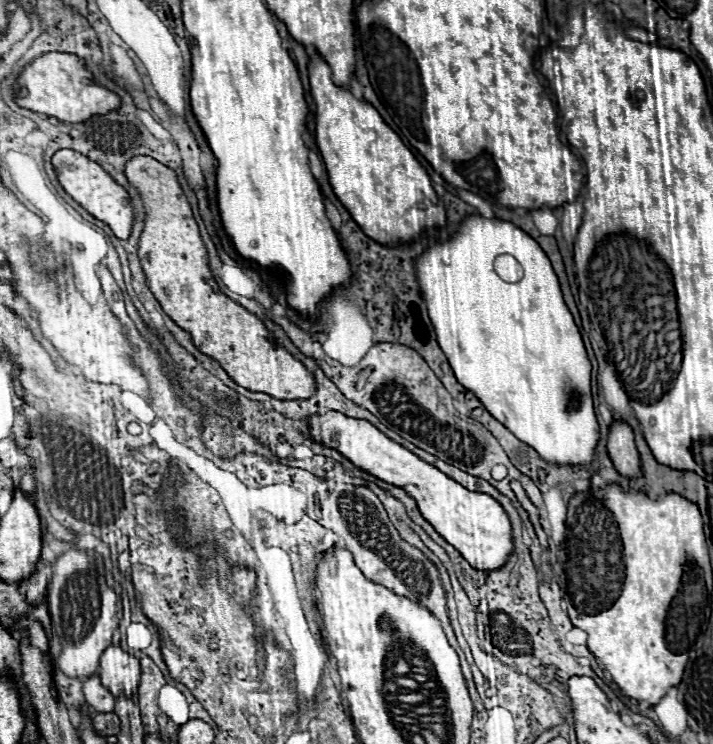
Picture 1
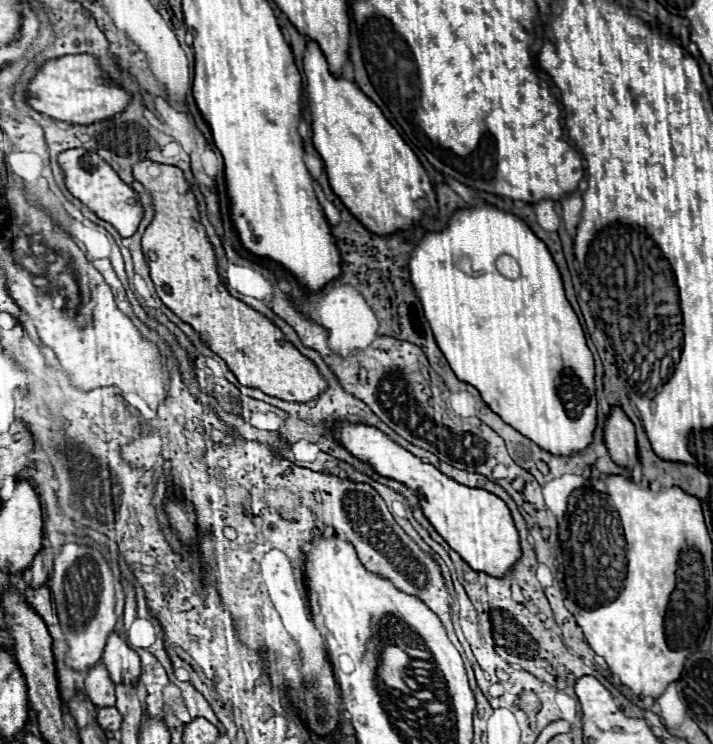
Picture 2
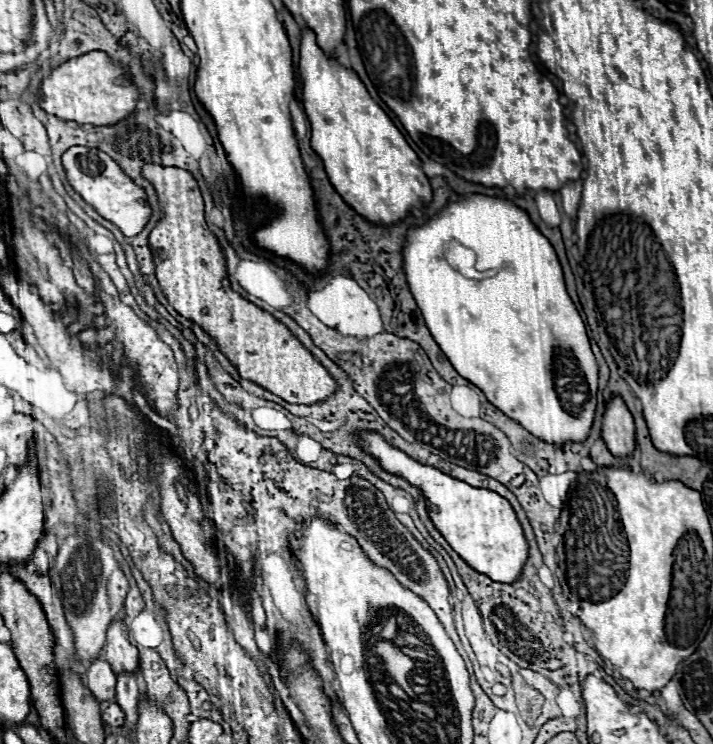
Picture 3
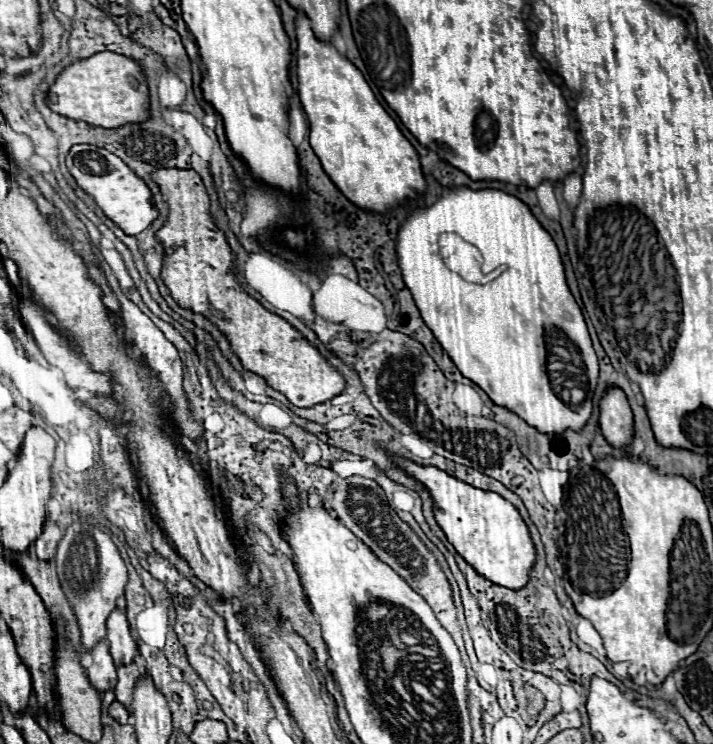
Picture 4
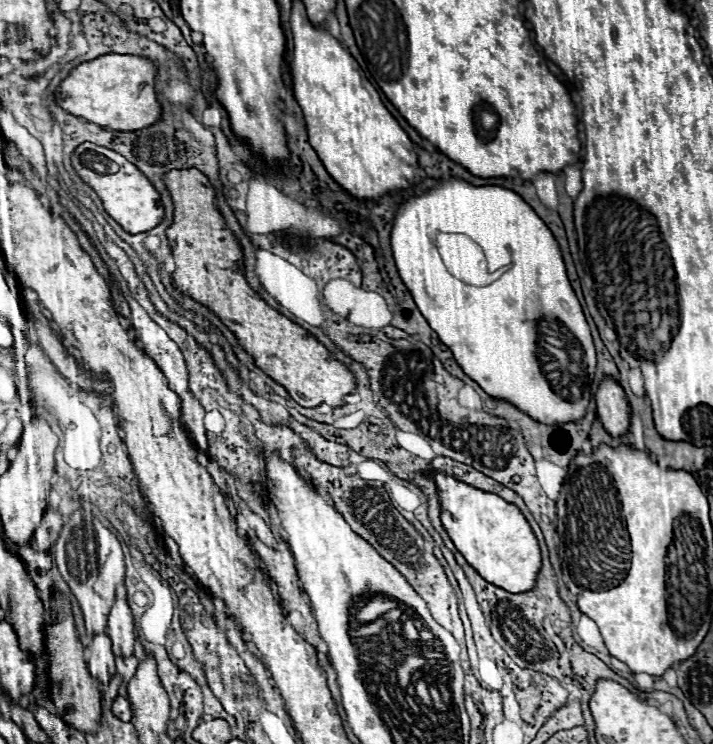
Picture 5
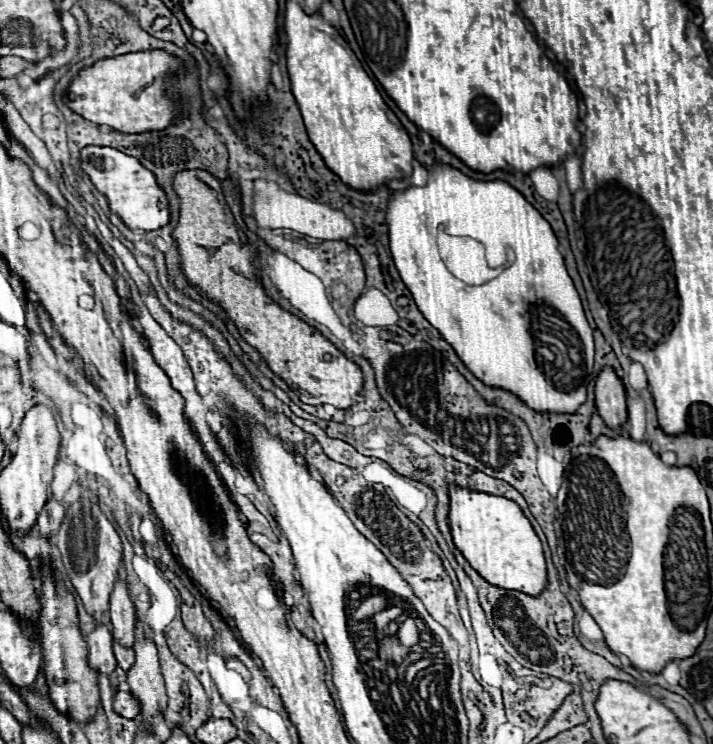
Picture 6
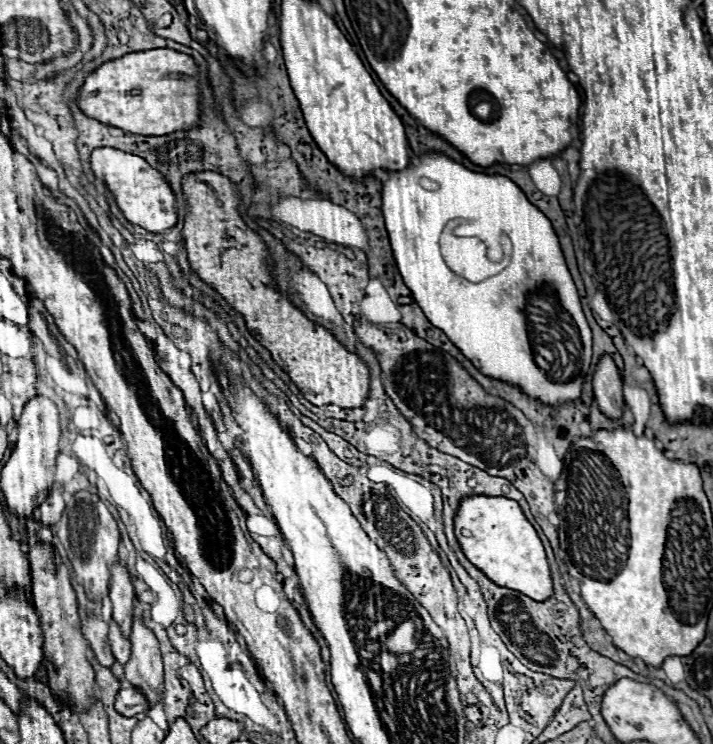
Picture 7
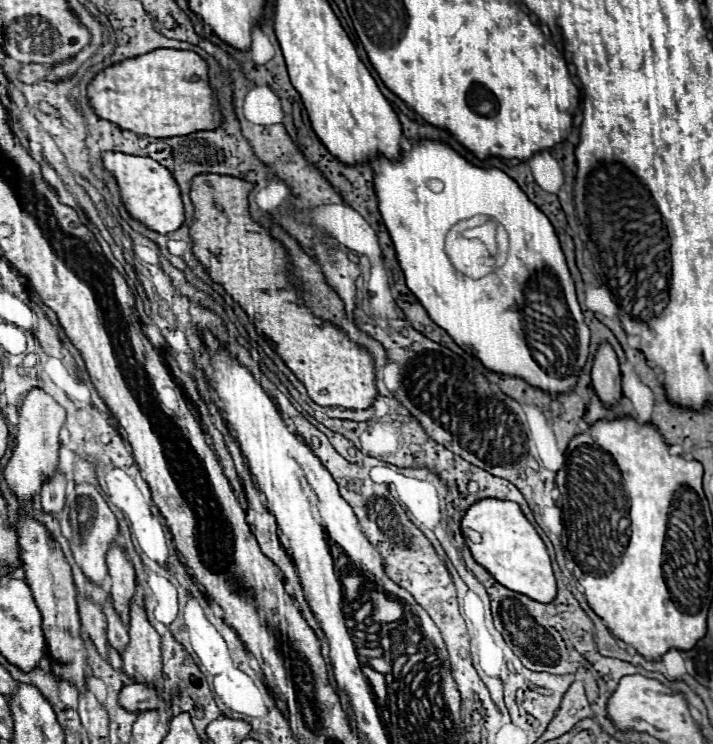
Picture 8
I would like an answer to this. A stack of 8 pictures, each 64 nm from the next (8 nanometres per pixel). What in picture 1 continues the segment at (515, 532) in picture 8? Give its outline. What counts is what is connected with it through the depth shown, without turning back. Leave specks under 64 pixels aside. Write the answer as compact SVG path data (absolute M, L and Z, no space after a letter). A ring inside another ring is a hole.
M328 412L308 418L306 422L306 434L314 442L336 448L362 470L374 474L384 482L404 488L418 502L422 516L448 544L452 544L464 556L470 566L474 566L476 570L500 570L508 562L510 554L514 552L512 526L506 510L498 500L482 492L466 490L462 484L454 482L436 466L424 462L404 446L396 444L366 420L348 418L340 412Z

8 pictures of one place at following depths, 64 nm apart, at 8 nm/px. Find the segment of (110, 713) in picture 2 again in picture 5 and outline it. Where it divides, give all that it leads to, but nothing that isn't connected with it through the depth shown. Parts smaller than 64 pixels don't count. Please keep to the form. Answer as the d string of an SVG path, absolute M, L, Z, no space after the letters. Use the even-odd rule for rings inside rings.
M118 696L118 698L114 700L114 704L112 704L112 712L114 712L120 720L130 722L130 720L132 720L132 706L130 706L130 700L124 698L124 696Z

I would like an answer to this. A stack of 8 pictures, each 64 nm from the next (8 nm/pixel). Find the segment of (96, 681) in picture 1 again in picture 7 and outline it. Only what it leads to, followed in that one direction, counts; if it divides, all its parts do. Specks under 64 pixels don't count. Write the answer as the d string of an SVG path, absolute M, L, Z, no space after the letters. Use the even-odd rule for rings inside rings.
M90 614L90 616L84 616L82 618L82 624L84 624L84 638L90 642L98 662L106 668L110 668L114 664L114 656L110 652L110 644L108 644L108 624L96 616L96 614Z

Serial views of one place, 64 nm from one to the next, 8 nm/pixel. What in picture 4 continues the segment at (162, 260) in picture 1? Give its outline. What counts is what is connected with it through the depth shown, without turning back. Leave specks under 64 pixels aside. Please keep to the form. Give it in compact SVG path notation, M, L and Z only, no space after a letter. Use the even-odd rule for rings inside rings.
M164 168L156 170L152 178L158 182L164 200L170 208L168 222L156 234L170 254L172 264L162 268L162 278L172 292L172 298L182 306L210 318L230 340L232 350L242 360L244 368L260 374L266 382L286 394L286 398L300 406L312 408L328 402L346 390L342 374L328 364L328 360L284 318L268 312L258 300L244 292L234 274L234 254L226 234L218 230L210 216L210 196L202 178L194 170Z

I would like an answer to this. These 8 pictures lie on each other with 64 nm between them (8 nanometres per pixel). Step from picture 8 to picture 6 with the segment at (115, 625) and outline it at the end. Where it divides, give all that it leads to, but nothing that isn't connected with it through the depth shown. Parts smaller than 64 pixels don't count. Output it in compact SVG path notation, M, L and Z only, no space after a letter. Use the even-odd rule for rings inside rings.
M114 640L114 646L112 646L112 648L114 648L114 656L116 656L116 660L118 660L118 666L120 666L122 670L130 670L130 666L134 664L134 650L118 644L116 640Z

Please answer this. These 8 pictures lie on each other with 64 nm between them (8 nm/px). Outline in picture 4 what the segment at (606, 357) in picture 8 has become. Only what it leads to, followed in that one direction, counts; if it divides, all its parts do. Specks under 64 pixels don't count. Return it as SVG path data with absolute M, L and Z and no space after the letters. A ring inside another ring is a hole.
M608 386L600 398L600 428L604 438L618 448L626 448L632 440L632 410L620 388Z

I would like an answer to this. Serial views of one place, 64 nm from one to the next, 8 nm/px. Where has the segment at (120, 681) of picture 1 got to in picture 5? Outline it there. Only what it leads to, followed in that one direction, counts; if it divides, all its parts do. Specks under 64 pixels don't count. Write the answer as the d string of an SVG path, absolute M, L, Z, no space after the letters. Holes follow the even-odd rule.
M116 598L108 614L108 636L116 656L130 656L134 652L134 618L126 598Z

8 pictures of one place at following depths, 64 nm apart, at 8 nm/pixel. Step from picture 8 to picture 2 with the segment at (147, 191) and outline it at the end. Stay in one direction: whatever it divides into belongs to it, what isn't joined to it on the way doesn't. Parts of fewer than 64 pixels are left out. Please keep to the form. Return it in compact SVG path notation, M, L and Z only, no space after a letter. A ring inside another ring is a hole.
M72 148L58 154L58 164L64 170L66 188L92 212L96 212L98 218L110 222L122 238L130 238L138 230L138 224L144 218L144 208L138 204L138 194L132 190L132 186L118 178L116 170L104 158L82 148Z

